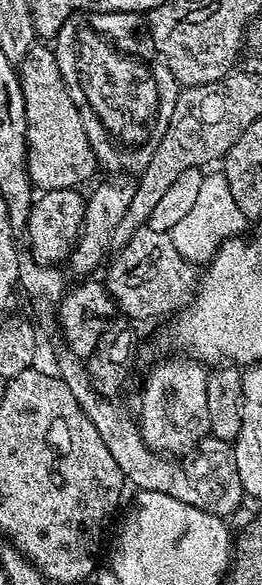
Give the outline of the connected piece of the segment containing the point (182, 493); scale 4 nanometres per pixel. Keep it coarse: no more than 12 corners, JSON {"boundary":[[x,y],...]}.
{"boundary":[[75,397],[136,490],[229,515],[245,501],[234,448],[207,439],[182,469],[141,443],[114,400]]}

